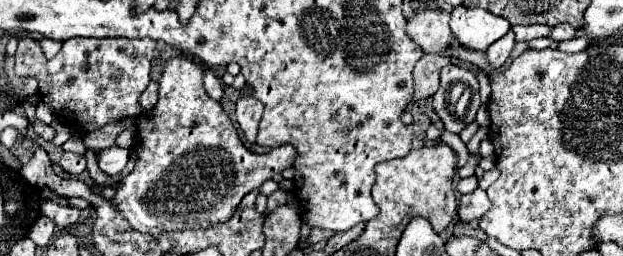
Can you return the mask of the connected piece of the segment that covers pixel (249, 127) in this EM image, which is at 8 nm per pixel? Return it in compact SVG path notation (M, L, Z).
M243 96L237 102L237 122L239 122L241 130L245 132L245 138L249 144L255 144L255 136L259 130L263 108L265 106L255 96Z

